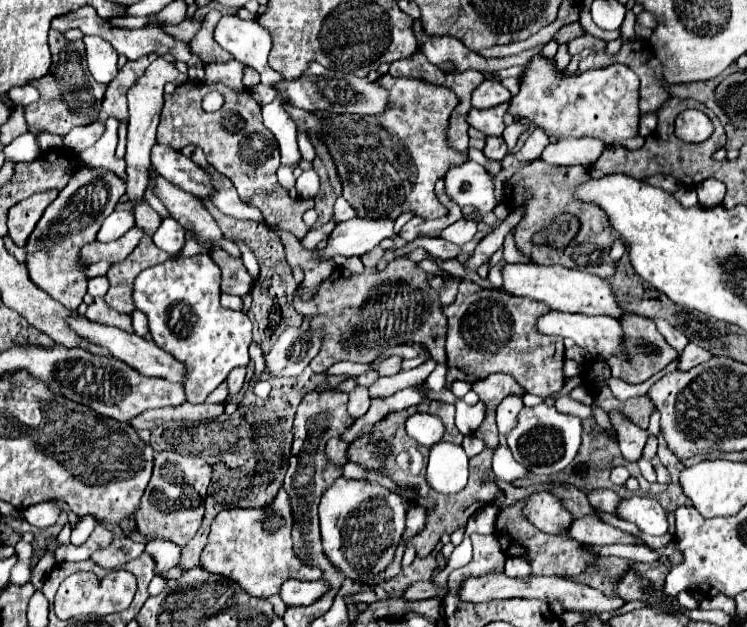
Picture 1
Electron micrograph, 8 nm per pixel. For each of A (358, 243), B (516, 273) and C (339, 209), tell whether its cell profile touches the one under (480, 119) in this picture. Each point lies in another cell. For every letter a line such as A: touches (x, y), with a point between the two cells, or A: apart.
A: apart
B: apart
C: apart

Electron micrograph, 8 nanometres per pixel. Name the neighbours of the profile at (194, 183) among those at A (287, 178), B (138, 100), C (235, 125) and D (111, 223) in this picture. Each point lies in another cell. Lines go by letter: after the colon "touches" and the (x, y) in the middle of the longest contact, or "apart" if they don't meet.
A: apart
B: touches (150, 152)
C: touches (168, 145)
D: apart

